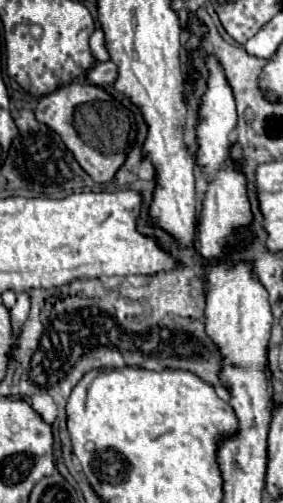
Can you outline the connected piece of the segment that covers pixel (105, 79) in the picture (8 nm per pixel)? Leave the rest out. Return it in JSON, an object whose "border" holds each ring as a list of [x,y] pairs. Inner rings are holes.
{"border":[[[105,61],[105,63],[97,63],[95,67],[91,67],[91,71],[87,73],[87,81],[93,85],[105,85],[105,83],[113,83],[117,79],[117,65],[113,61]]]}

